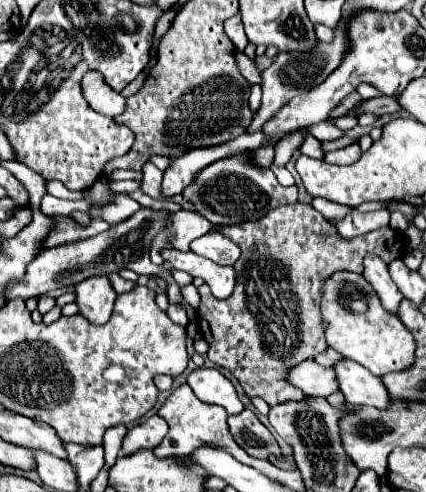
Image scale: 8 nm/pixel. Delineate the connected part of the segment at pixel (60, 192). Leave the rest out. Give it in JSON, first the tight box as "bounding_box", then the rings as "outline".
{"bounding_box":[46,180,89,201],"outline":[[[46,180],[46,191],[47,194],[50,194],[56,198],[73,201],[85,198],[85,195],[89,192],[89,190],[70,191],[58,180]]]}

